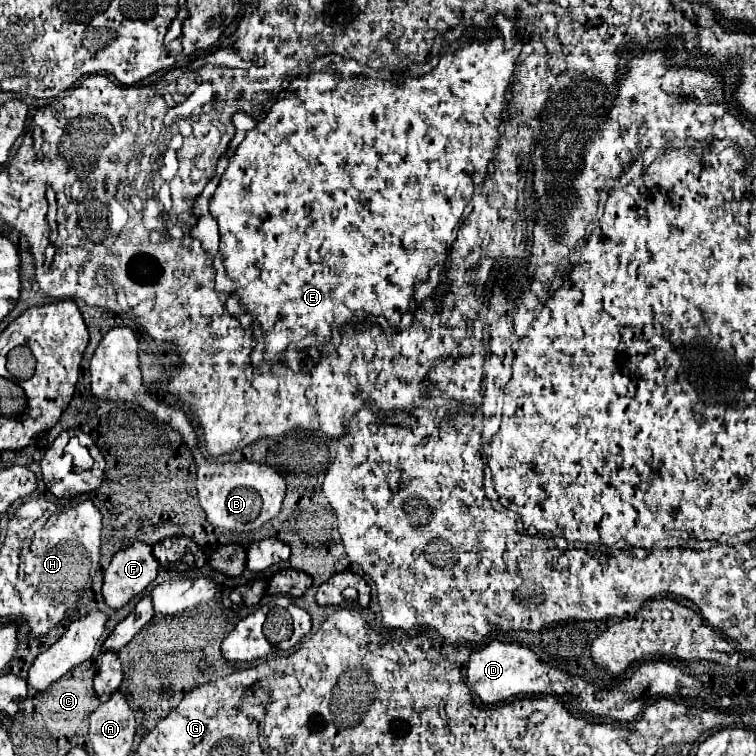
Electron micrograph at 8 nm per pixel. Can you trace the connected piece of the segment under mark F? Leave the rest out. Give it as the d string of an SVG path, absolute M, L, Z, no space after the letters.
M132 543L130 547L118 551L114 557L112 557L112 563L110 567L106 569L104 573L104 587L102 587L102 595L108 603L108 607L112 609L120 609L124 607L132 597L140 595L158 575L158 561L154 559L152 555L152 547L146 545L146 543Z

